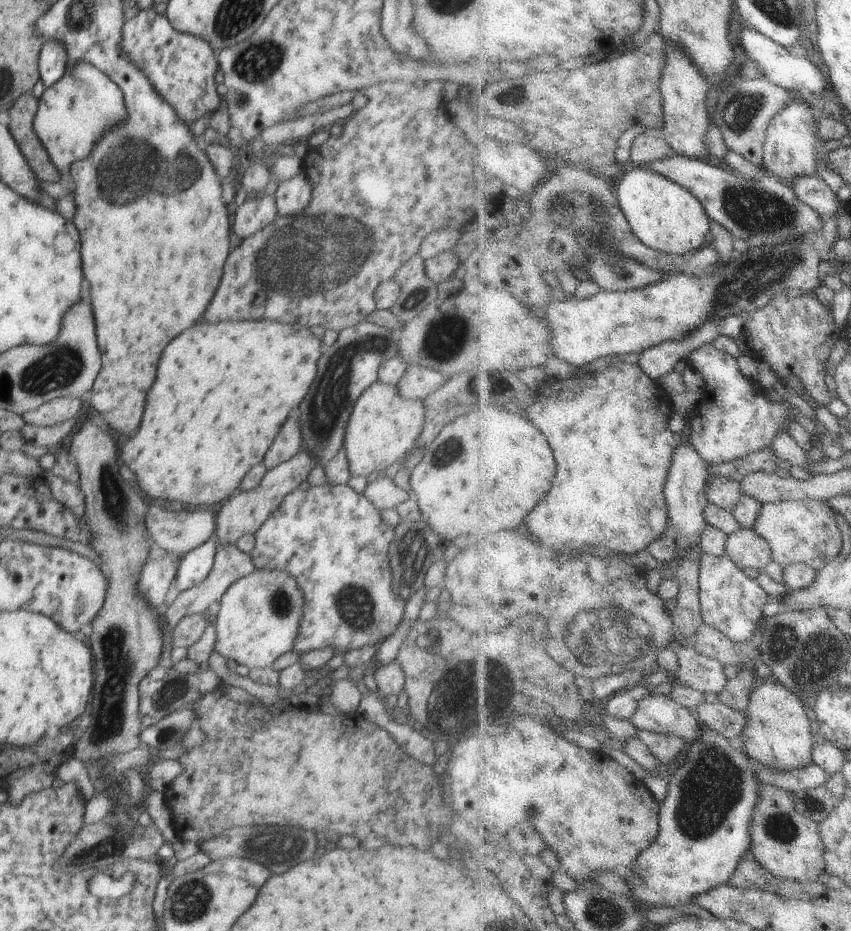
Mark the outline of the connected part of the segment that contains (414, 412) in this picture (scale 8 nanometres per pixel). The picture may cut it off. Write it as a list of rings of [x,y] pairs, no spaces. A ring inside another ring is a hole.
[[[380,380],[364,391],[357,398],[343,438],[351,476],[372,478],[394,462],[404,460],[422,430],[424,412],[426,408],[421,400],[405,399],[399,395],[396,386]]]

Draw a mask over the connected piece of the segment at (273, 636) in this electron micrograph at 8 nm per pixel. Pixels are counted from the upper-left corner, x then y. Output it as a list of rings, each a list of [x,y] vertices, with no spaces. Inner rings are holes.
[[[256,569],[252,574],[233,582],[221,596],[215,631],[215,650],[224,658],[251,668],[271,666],[282,654],[291,650],[298,636],[299,620],[303,613],[303,596],[295,578],[282,571]]]

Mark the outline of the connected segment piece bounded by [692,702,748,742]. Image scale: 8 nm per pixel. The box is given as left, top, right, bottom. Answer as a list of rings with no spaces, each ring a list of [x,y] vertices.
[[[702,703],[692,710],[698,720],[713,731],[740,742],[747,723],[747,712],[736,711],[726,703]]]

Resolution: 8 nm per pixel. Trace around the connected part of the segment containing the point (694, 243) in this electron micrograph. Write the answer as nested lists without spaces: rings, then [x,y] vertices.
[[[630,165],[618,194],[634,232],[648,246],[674,255],[687,255],[708,245],[706,238],[713,229],[713,220],[699,196],[679,182],[648,166]]]

